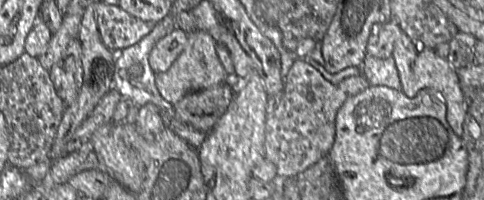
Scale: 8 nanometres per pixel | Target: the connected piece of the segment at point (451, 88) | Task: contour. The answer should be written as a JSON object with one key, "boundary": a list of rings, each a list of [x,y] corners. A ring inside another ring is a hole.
{"boundary":[[[405,33],[394,42],[392,58],[395,61],[401,82],[401,91],[408,97],[415,97],[422,90],[437,93],[446,105],[446,119],[453,131],[462,135],[463,123],[467,117],[468,108],[465,92],[460,86],[457,69],[450,66],[446,58],[438,56],[434,49],[422,48],[416,45]]]}

